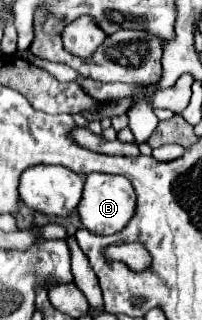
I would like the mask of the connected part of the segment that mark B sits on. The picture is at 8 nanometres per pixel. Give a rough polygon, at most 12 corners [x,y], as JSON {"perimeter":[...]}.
{"perimeter":[[85,175],[77,205],[95,235],[121,231],[135,211],[125,177]]}

